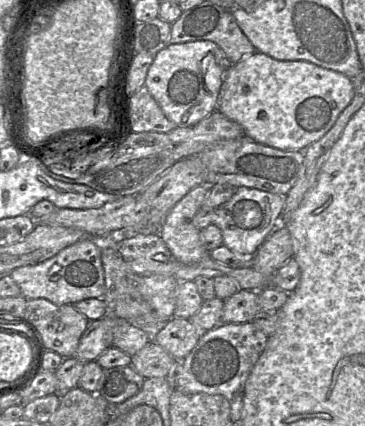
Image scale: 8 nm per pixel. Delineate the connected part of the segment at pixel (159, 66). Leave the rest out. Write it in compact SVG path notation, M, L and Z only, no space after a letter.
M212 41L169 44L154 56L147 71L145 87L167 119L179 127L193 126L217 110L223 77L230 65L224 52Z

